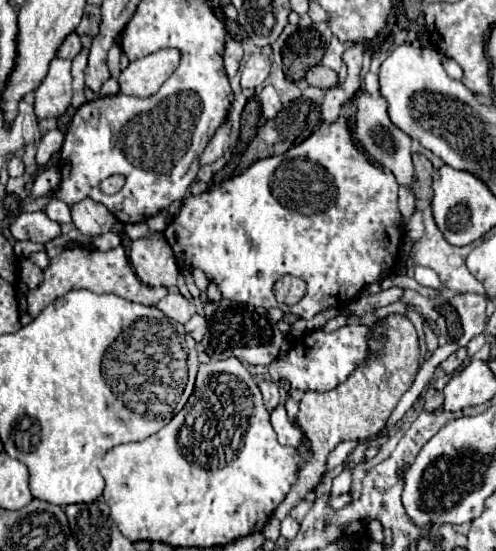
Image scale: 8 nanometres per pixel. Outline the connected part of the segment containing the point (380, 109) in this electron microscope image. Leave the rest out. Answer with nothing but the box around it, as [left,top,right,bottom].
[352,90,414,188]

